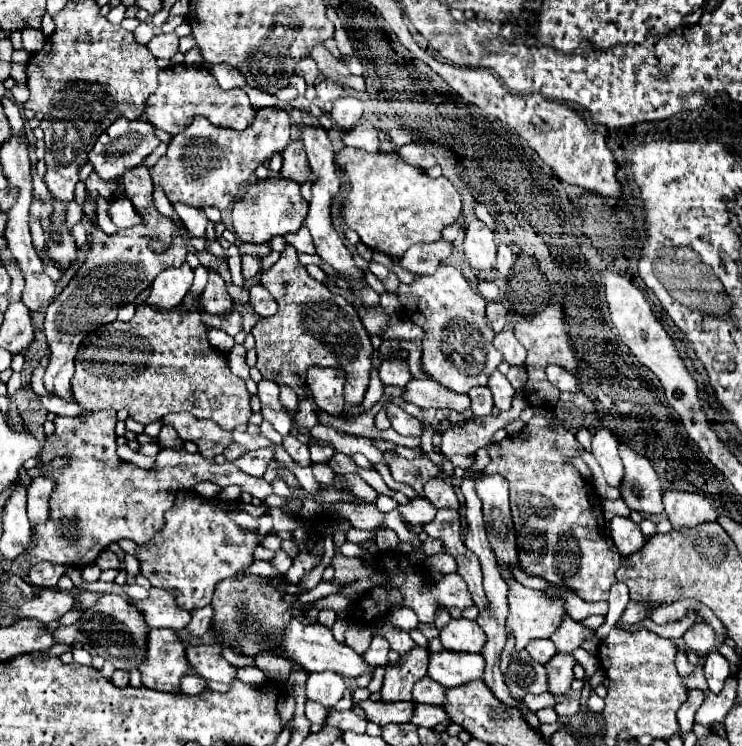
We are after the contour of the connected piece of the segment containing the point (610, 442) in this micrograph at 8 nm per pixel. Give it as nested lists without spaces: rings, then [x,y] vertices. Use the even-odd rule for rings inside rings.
[[[597,428],[591,442],[591,454],[599,462],[609,486],[619,486],[623,480],[623,464],[619,460],[619,440],[607,428]]]

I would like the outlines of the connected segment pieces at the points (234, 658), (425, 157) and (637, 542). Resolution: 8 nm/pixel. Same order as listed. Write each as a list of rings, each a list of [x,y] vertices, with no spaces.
[[[230,648],[222,649],[222,656],[233,666],[237,668],[245,668],[245,666],[255,666],[255,660],[253,658],[247,658],[247,656],[241,656],[241,654],[235,654]]]
[[[415,142],[401,146],[401,148],[399,148],[399,156],[401,156],[405,162],[409,162],[411,166],[417,166],[417,168],[421,168],[421,170],[427,170],[427,168],[431,168],[431,166],[437,164],[435,156],[431,156],[431,154],[425,150],[425,146],[415,144]]]
[[[615,516],[611,520],[611,538],[621,556],[629,556],[645,544],[645,536],[641,534],[639,526],[633,520],[621,516]]]

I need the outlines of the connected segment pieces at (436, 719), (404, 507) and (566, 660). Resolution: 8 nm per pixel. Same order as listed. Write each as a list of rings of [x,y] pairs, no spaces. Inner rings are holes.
[[[417,704],[417,708],[413,708],[413,720],[409,720],[415,726],[423,726],[423,728],[435,728],[439,722],[449,720],[443,706],[429,706],[429,704]]]
[[[411,498],[409,504],[399,504],[397,510],[401,514],[401,520],[405,524],[411,524],[411,526],[415,526],[415,524],[423,526],[423,524],[431,522],[435,518],[435,514],[437,514],[433,504],[429,500],[425,500],[425,498]]]
[[[555,654],[547,668],[547,676],[549,676],[549,692],[553,694],[565,694],[569,692],[569,686],[573,682],[573,666],[575,666],[575,658],[573,654]]]

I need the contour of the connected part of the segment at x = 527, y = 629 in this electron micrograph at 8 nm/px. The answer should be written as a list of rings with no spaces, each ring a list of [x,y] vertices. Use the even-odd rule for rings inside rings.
[[[505,563],[500,566],[499,571],[501,577],[509,587],[507,594],[507,600],[509,600],[509,616],[507,616],[505,628],[507,628],[507,636],[513,636],[515,638],[515,648],[517,650],[523,650],[531,640],[551,638],[551,634],[557,630],[557,626],[561,622],[561,616],[565,614],[563,602],[561,600],[547,600],[539,590],[525,588],[523,584],[519,584]]]

